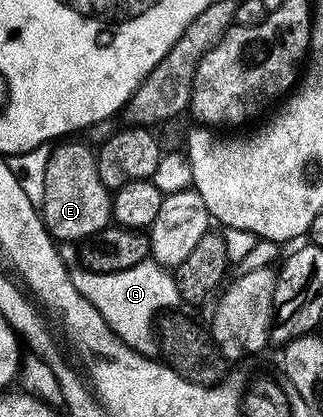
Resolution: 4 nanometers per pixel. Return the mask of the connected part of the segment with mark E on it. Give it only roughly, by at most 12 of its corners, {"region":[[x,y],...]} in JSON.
{"region":[[60,142],[38,211],[53,240],[87,242],[113,223],[96,152]]}

